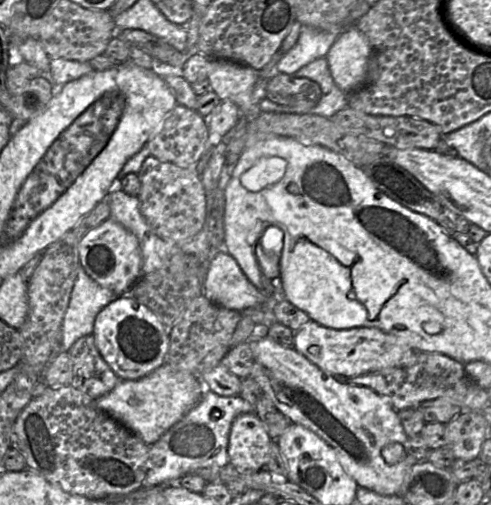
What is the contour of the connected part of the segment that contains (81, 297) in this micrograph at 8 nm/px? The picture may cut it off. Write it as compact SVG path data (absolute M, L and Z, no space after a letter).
M80 266L62 324L59 352L68 351L79 338L91 335L97 314L117 297L114 292L100 286L89 277Z

